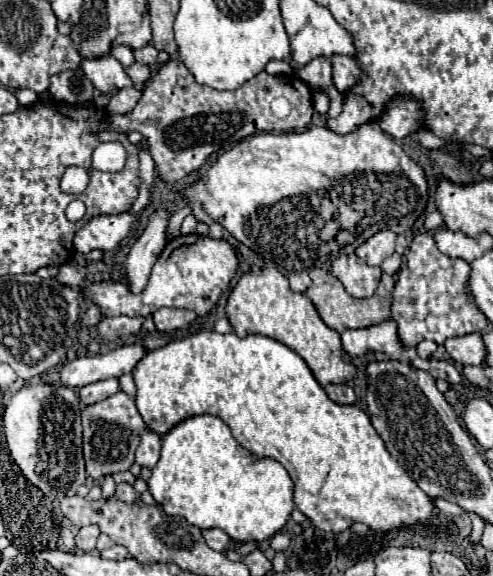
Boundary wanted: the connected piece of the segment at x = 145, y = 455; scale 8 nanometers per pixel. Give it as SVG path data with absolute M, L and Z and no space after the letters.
M145 430L137 450L137 464L141 468L153 468L159 460L159 454L161 454L161 438L155 432Z

